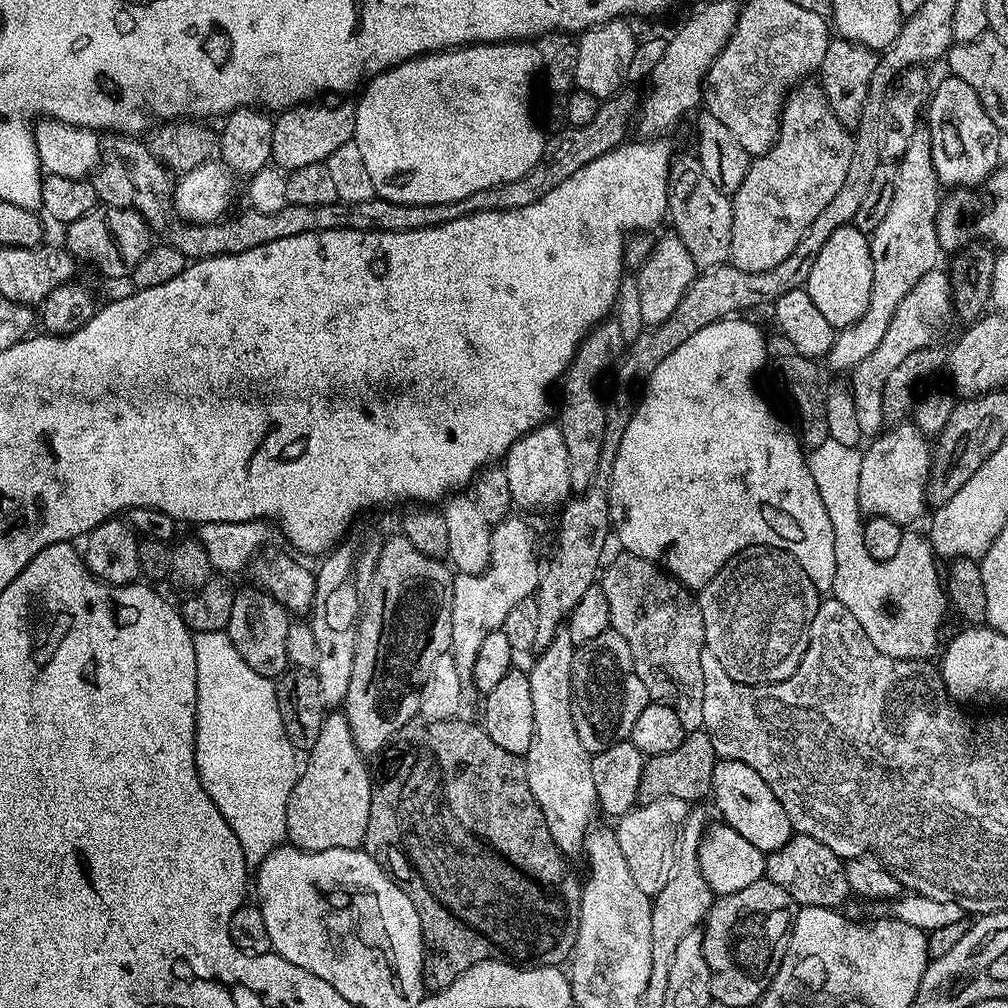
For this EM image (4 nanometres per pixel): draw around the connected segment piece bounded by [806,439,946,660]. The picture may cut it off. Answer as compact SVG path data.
M832 439L822 442L822 446L811 449L807 453L808 469L814 477L814 486L818 486L818 494L822 497L822 506L826 506L826 514L830 517L830 526L834 530L834 586L833 599L836 599L858 619L867 638L882 654L899 660L921 660L931 657L937 642L942 616L946 602L940 573L936 570L936 554L931 541L924 535L915 536L912 530L905 531L902 543L893 558L876 560L871 558L864 542L864 529L860 523L862 513L858 506L858 474L862 474L862 452L859 447L842 446Z

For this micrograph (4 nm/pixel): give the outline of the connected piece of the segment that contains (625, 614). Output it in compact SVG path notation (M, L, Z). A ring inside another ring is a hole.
M624 552L618 558L614 558L614 562L610 562L610 566L603 569L598 583L606 594L607 604L610 605L611 631L622 634L622 638L626 638L626 646L630 646L630 658L634 662L634 670L638 678L642 678L642 686L646 686L649 697L653 701L670 706L674 714L678 714L678 719L682 721L685 733L703 729L702 654L706 651L706 645L704 623L697 597L676 577L668 575L659 564L646 558L638 558L629 552Z

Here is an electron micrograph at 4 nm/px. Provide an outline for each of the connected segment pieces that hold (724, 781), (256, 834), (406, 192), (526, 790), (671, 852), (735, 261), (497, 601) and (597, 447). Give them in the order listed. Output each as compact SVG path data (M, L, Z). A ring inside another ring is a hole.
M717 759L714 766L714 778L712 779L711 799L716 799L716 808L720 811L719 819L723 823L730 825L750 846L758 846L762 853L777 852L794 834L794 829L782 802L762 782L762 774L754 770L751 766L746 766L746 762L737 760Z
M227 631L197 632L194 642L194 662L198 666L196 695L196 769L204 792L210 794L214 806L226 818L230 830L238 834L238 848L250 866L258 866L275 848L288 839L286 802L294 790L298 775L298 753L292 747L284 729L276 697L276 684L246 666L242 654L234 650Z
M505 42L503 44L470 44L463 48L449 48L442 52L427 52L425 56L415 56L413 60L402 62L393 68L372 77L363 85L359 93L360 100L356 105L356 134L354 142L362 154L362 163L370 174L370 182L374 182L376 196L381 200L398 202L399 204L441 204L442 202L458 202L462 198L470 198L470 194L478 194L478 190L486 190L490 186L498 186L506 182L514 182L522 178L542 158L546 143L545 133L540 133L536 120L532 117L532 83L538 80L542 72L542 52L532 42Z
M417 718L410 721L396 733L391 744L384 749L380 764L372 786L370 798L370 818L366 822L363 851L374 858L380 867L395 880L403 890L406 898L414 902L414 910L418 914L420 929L424 935L424 986L429 993L441 992L454 982L470 966L481 964L487 960L503 960L517 966L535 966L550 968L560 966L571 957L576 946L576 935L580 925L580 893L581 881L576 881L572 873L569 857L565 856L554 842L550 834L550 826L546 826L546 818L542 818L542 810L538 802L534 802L534 794L530 794L530 778L526 774L524 756L510 754L510 750L502 750L490 734L479 723L471 724L468 720L453 718L451 720L425 720Z
M658 798L649 804L640 804L615 821L618 846L622 846L626 866L630 866L630 874L634 882L638 882L642 894L655 898L662 886L670 882L670 874L676 865L680 830L689 811L689 801L682 798Z
M801 82L787 93L784 109L780 112L780 132L776 141L761 156L755 157L746 170L746 178L742 178L742 186L730 197L734 226L730 226L730 263L738 270L770 270L783 262L798 246L798 238L806 234L810 222L822 214L822 209L838 194L850 167L850 154L854 136L849 129L834 118L834 110L830 110L824 90L816 82Z
M516 514L500 521L492 529L492 557L488 568L478 574L465 572L452 577L452 646L451 653L458 678L471 681L474 658L488 632L501 631L513 606L522 598L536 592L542 573L542 564L536 561L536 536L532 528Z
M609 318L595 324L584 336L580 349L570 362L568 371L562 377L564 384L564 401L560 404L560 419L558 425L562 437L566 440L567 453L569 454L570 482L572 492L583 494L588 487L596 482L600 475L600 455L602 442L606 434L606 400L600 397L600 383L604 375L611 373L617 367L618 361L623 357L626 345L622 338L622 326L614 318Z

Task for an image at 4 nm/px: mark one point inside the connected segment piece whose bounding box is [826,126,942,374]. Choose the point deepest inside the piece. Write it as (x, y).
(905, 245)

